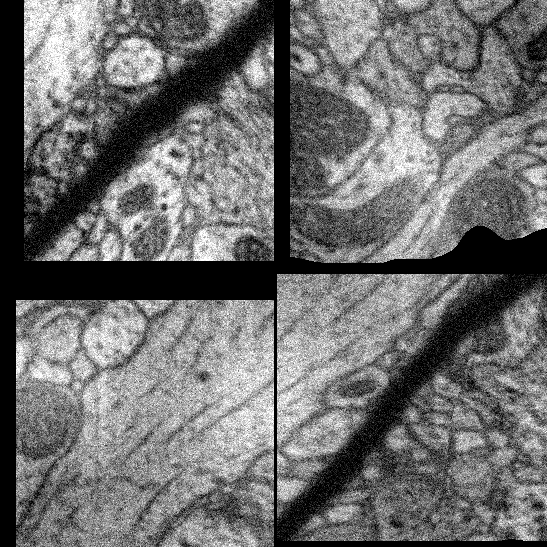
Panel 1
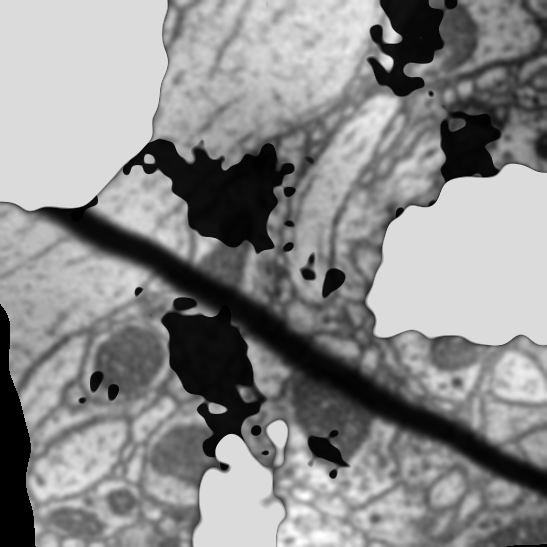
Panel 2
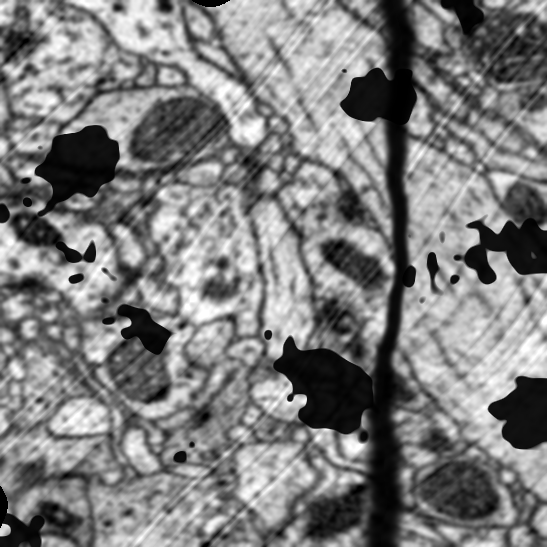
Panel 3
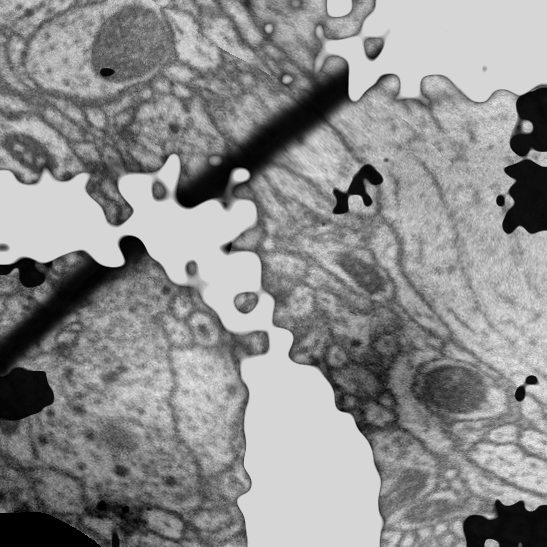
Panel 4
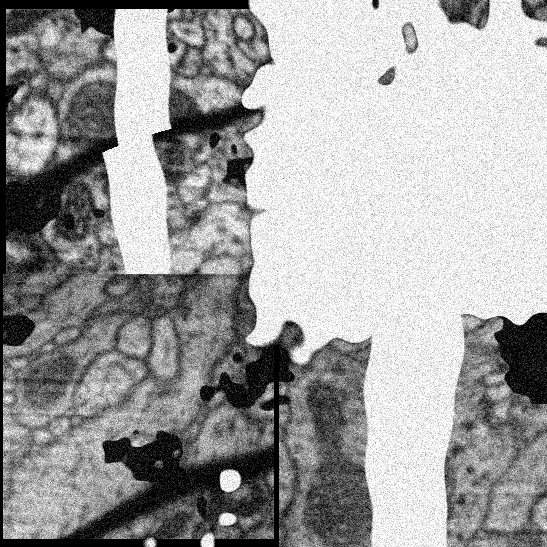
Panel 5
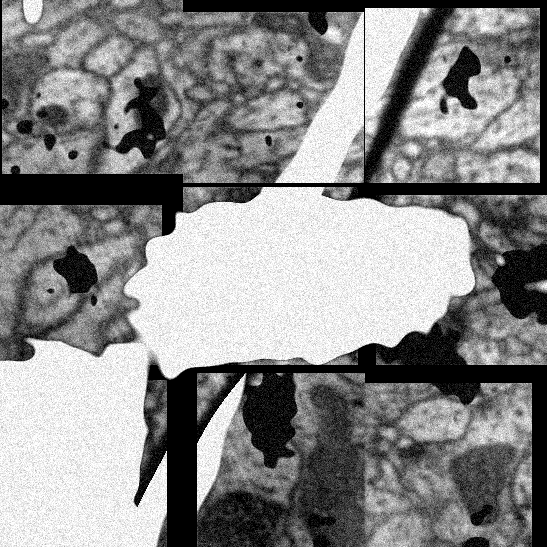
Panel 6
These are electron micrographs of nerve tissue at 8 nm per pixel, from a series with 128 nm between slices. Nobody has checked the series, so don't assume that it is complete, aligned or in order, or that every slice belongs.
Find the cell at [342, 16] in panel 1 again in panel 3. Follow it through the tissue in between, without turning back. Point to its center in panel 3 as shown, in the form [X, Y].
[269, 471]

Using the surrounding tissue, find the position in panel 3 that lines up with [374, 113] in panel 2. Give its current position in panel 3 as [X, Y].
[246, 168]

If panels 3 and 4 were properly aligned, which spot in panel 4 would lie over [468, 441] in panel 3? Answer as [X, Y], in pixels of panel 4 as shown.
[465, 352]

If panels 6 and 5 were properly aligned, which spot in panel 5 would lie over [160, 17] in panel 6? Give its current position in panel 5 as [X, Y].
[170, 295]

